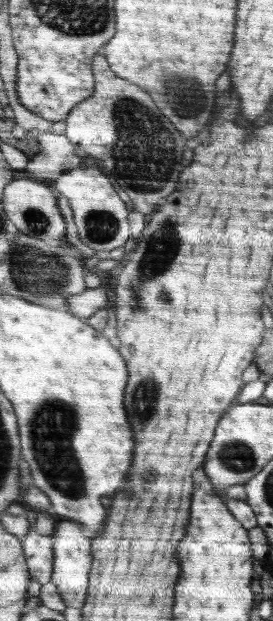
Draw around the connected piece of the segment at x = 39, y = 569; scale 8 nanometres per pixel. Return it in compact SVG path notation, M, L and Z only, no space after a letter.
M32 526L24 536L24 553L27 554L32 579L41 585L50 582L54 559L52 536L41 535Z

